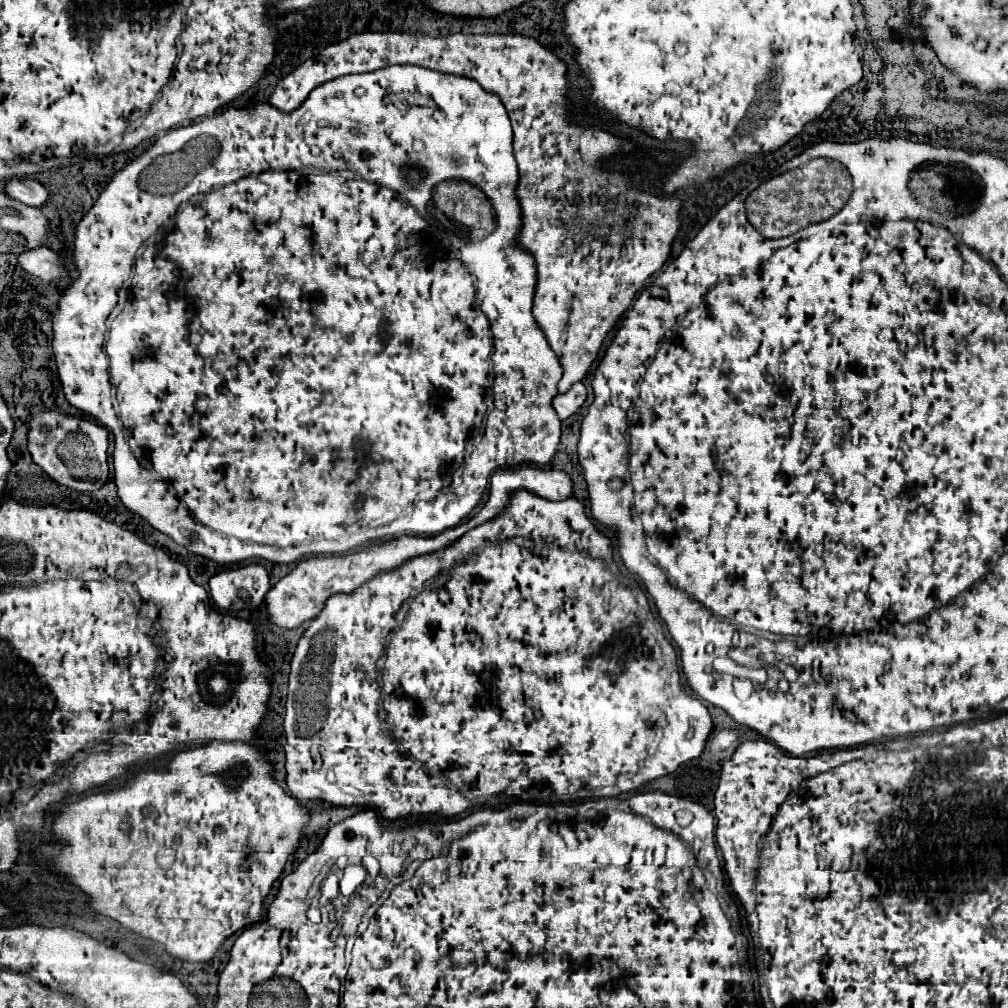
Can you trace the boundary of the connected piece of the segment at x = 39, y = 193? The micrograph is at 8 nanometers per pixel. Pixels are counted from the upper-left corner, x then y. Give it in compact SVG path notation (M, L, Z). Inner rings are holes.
M10 179L6 183L6 193L24 203L24 205L32 205L32 207L42 207L48 201L48 191L42 183L34 181L34 179Z

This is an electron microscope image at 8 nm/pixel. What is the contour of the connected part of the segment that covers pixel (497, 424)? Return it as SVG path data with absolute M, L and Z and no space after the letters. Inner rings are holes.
M390 65L390 67L386 67L386 69L380 69L380 71L374 71L374 73L364 73L364 75L344 75L344 77L340 77L340 79L334 79L334 81L328 81L328 83L324 83L324 85L320 85L320 87L316 87L316 91L312 91L312 93L310 93L310 95L308 95L308 99L306 99L306 101L304 101L304 103L302 103L302 107L300 107L300 109L296 109L296 111L292 111L292 113L280 113L280 111L278 111L278 109L274 109L274 107L272 107L272 105L258 105L258 107L256 107L256 109L252 109L252 111L244 111L244 109L228 109L228 111L224 111L224 113L222 113L222 115L218 115L218 117L212 117L212 119L206 119L206 121L200 121L200 123L194 123L194 125L190 125L190 127L186 127L186 137L184 137L184 127L178 127L178 129L174 129L174 131L170 131L170 133L166 133L166 135L164 135L164 137L160 137L160 139L158 139L158 141L156 141L156 143L154 143L154 145L152 145L152 147L150 147L150 149L148 149L148 151L144 151L144 153L142 153L142 155L140 155L140 157L138 157L138 159L136 159L136 161L132 161L132 163L128 163L128 165L126 165L126 167L124 167L124 169L122 169L122 171L118 171L118 173L116 173L116 175L114 175L114 177L112 177L112 181L110 181L110 183L108 183L108 185L106 185L106 189L104 189L104 191L102 191L102 193L100 193L100 197L98 197L98 201L96 201L96 203L94 203L94 207L92 207L92 209L90 209L90 211L88 211L88 213L86 213L86 215L84 215L84 219L82 219L82 221L80 221L80 223L78 223L78 227L76 227L76 241L74 241L74 263L76 263L76 267L78 267L78 271L80 271L80 277L78 277L78 279L76 279L76 281L74 281L74 283L72 283L72 285L70 285L70 287L68 287L68 289L66 289L66 291L64 291L64 297L62 297L62 299L60 299L60 305L58 305L58 313L56 313L56 315L54 315L54 341L52 341L52 347L54 347L54 357L56 357L56 365L58 365L58 375L60 375L60 383L62 383L62 389L64 389L64 395L66 395L66 399L68 399L68 403L70 403L70 405L74 405L74 407L76 407L76 409L78 409L78 411L82 411L82 413L84 413L84 415L90 415L90 417L92 417L92 419L96 419L96 421L98 421L98 423L100 423L100 425L104 425L104 427L106 427L106 429L108 429L108 431L110 431L110 433L112 433L112 435L114 435L114 483L116 483L116 487L118 487L118 497L120 497L120 501L122 501L122 503L124 503L124 505L126 505L126 509L128 509L128 511L132 511L132 513L136 513L136 515L140 515L140 517L142 517L142 519L144 519L144 521L146 521L146 523L150 523L150 525L152 525L152 527L154 527L154 529L158 529L158 531L162 531L162 533L164 533L164 535L168 535L168 537L170 537L170 539L172 539L172 541L176 541L176 543L178 543L178 545L182 545L182 547L186 547L186 549L188 549L188 551L192 551L192 553L194 553L194 555L202 555L202 557L206 557L206 559L210 559L210 561L216 561L216 563L220 563L220 565L228 565L228 563L238 563L238 561L246 561L246 559L252 559L252 557L262 557L262 559L268 559L268 561L274 561L274 563L294 563L294 561L298 561L298 559L304 559L304 557L308 557L308 555L326 555L326 553L328 553L328 555L344 555L344 554L347 554L347 553L350 553L350 552L353 552L353 551L355 551L355 550L356 550L356 549L359 549L359 547L366 547L366 545L370 545L370 543L374 543L374 541L376 541L376 539L392 539L392 537L400 537L400 535L410 535L410 533L414 533L414 535L436 535L436 533L442 533L442 531L444 531L444 529L448 529L448 527L456 527L456 525L458 525L458 523L460 523L460 521L462 521L462 519L466 519L466 517L468 517L468 515L470 515L470 513L472 513L472 509L474 509L474 507L476 507L476 505L478 505L478 501L480 501L480 499L482 499L482 495L484 495L484 489L486 489L486 485L488 485L488 481L490 481L490 475L492 475L492 471L496 471L496 469L502 469L502 467L514 467L514 465L522 465L522 463L526 463L526 465L548 465L548 463L550 463L550 461L552 461L552 457L554 457L554 453L556 453L556 447L558 447L558 443L560 443L560 419L558 419L558 415L556 415L556 411L554 411L554 407L552 407L552 399L554 399L554 395L556 395L556 393L558 393L558 389L556 389L556 383L558 383L558 381L560 381L560 377L562 377L562 367L560 367L560 361L558 361L558 357L556 357L556 355L554 355L554 351L552 351L552 349L550 349L550 347L548 347L548 341L546 341L546 339L544 339L544 335L542 335L542 331L540 331L540 329L538 329L538 325L536 325L536 321L534 321L534 317L532 317L532 311L530 311L530 309L532 309L532 297L534 297L534 287L536 287L536 265L534 265L534 261L532 261L532 255L530 255L530 253L526 253L526 251L522 251L522 249L518 249L518 247L516 247L516 243L514 243L514 237L516 237L516 235L518 235L518 229L520 229L520 223L522 223L522 221L520 221L520 205L518 205L518 199L516 199L516 195L514 195L514 189L516 189L516 183L518 183L518 171L516 171L516 169L518 169L518 167L516 167L516 161L514 161L514 155L512 155L512 127L510 127L510 119L508 119L508 113L506 113L506 109L504 109L504 105L502 105L502 101L500 101L500 99L498 99L498 95L494 95L494 93L488 93L488 91L484 91L484 89L482 89L482 87L480 87L480 85L478 85L478 83L476 83L476 81L472 81L472 79L468 79L468 77L460 77L460 75L448 75L448 73L438 73L438 71L432 71L432 69L424 69L424 67L416 67L416 65ZM408 167L416 167L416 169L418 169L418 171L422 171L422 175L420 175L420 181L418 181L418 185L412 185L412 183L410 183L410 181L408 181L408 179L406 179L406 169L408 169ZM446 179L462 179L462 181L468 181L468 183L472 183L472 185L476 185L476 187L480 187L480 189L482 189L482 191L484 191L484 193L486 193L486 195L488 195L488 199L490 199L490 201L492 201L492 207L494 207L494 211L496 211L496 229L494 229L494 231L492 231L492 233L488 233L488 235L480 235L480 231L474 231L474 229L468 229L468 227L466 227L466 225L464 225L464 223L460 223L460 221L459 221L459 223L458 223L458 229L457 229L457 232L456 232L456 234L457 234L457 236L458 236L458 237L456 237L456 235L436 235L436 239L438 239L438 241L424 241L424 233L428 233L428 231L430 231L430 223L428 223L428 221L426 221L426 215L428 215L428 211L426 211L426 205L428 205L428 201L430 201L430 199L432 199L432 201L433 201L433 205L434 205L434 213L435 213L435 219L436 219L436 221L437 221L437 222L438 222L438 223L442 223L442 225L454 225L454 231L456 231L456 219L450 219L450 217L446 217L446 213L444 213L444 211L442 211L442 209L438 209L438 207L436 207L436 201L434 201L434 191L433 191L433 196L432 196L432 189L434 189L434 187L435 187L435 189L436 189L436 185L438 185L438 183L440 183L440 181L446 181ZM402 201L406 201L406 203L410 203L410 205L412 205L412 207L402 207ZM116 303L118 303L118 307L120 307L120 309L118 309L118 313L116 313L116 315L112 315L112 319L110 319L110 323L108 323L108 327L110 327L110 329L107 329L107 326L106 326L106 321L108 321L108 315L110 315L110 313L112 313L112 307L116 307ZM119 392L120 392L120 393L121 393L121 392L122 392L122 397L116 397L116 394L117 394L117 393L119 393Z

